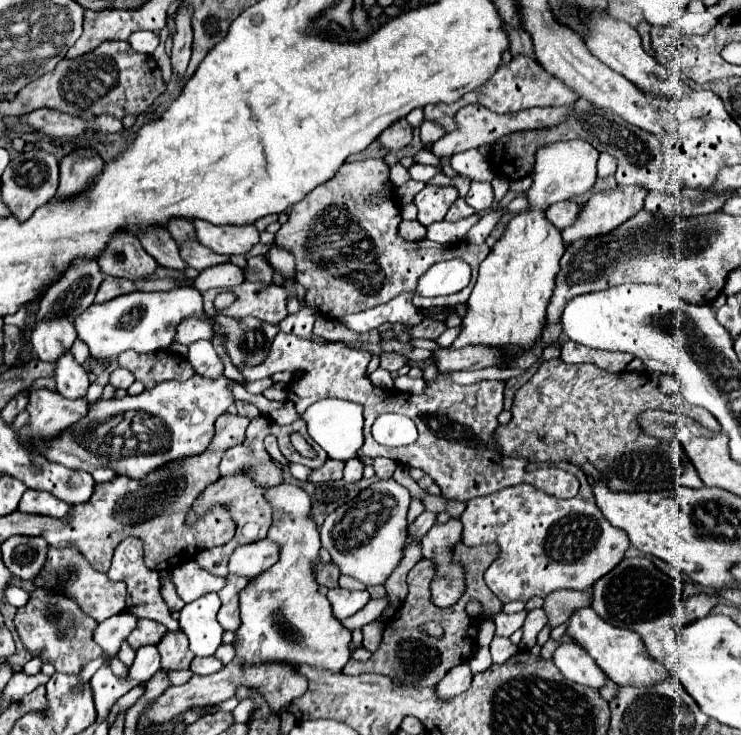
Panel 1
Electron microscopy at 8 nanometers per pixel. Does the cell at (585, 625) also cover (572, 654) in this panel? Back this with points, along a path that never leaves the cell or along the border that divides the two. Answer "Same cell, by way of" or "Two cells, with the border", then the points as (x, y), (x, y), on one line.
Two cells, with the border (571, 641), (577, 642), (588, 652), (594, 659), (594, 662), (603, 670), (603, 673), (606, 674), (607, 679)

